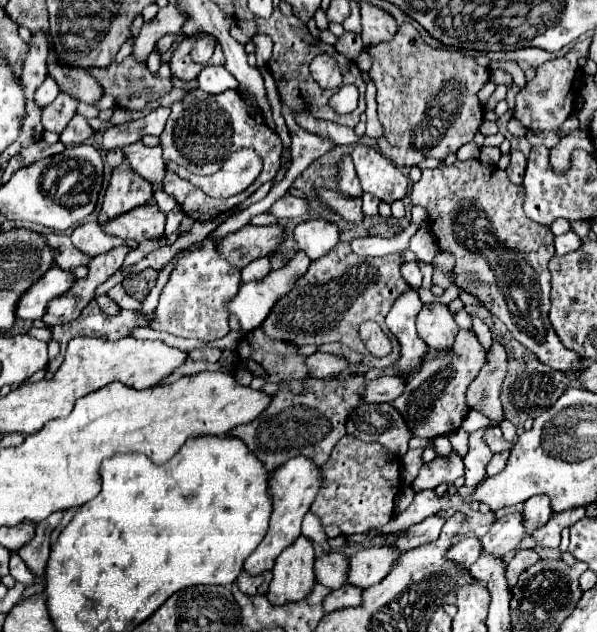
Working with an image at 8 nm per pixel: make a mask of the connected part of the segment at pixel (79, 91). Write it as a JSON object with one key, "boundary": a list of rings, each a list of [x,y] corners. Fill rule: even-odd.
{"boundary":[[[50,51],[48,59],[48,75],[58,83],[60,91],[70,93],[70,97],[76,97],[78,101],[96,107],[100,97],[104,95],[102,85],[86,71],[66,71],[66,67],[58,67],[54,63],[54,51]]]}

